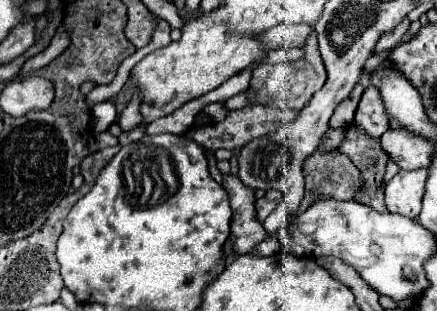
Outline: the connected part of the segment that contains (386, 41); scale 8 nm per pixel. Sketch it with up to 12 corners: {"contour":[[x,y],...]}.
{"contour":[[402,19],[392,31],[376,41],[376,53],[394,49],[408,31],[410,21]]}

